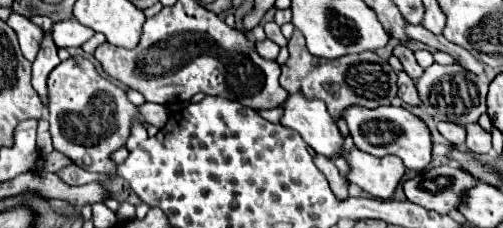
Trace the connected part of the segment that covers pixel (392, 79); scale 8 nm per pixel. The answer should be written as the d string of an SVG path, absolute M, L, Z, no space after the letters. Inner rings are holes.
M295 30L289 44L289 60L281 66L281 86L287 92L303 92L307 98L319 98L327 104L333 118L341 118L341 112L347 106L359 105L374 109L389 106L397 96L397 74L387 60L379 58L375 52L349 54L337 60L325 60L309 54L305 46L305 36Z

